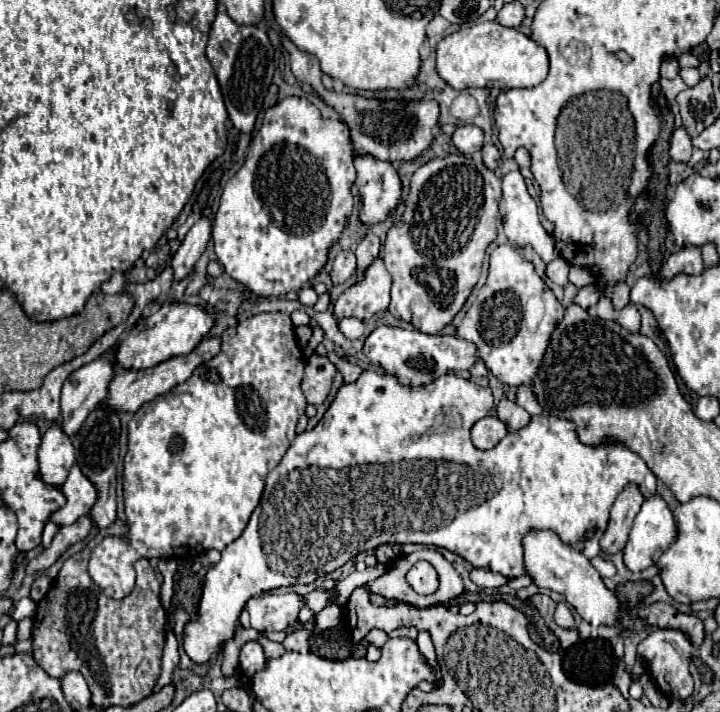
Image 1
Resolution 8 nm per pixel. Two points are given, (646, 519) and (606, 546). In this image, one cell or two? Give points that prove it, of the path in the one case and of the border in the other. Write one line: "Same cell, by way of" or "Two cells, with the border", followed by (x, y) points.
Two cells, with the border (622, 552), (625, 549), (631, 528), (633, 527), (633, 522), (635, 521), (637, 514), (641, 511), (641, 506), (643, 505), (645, 498)

